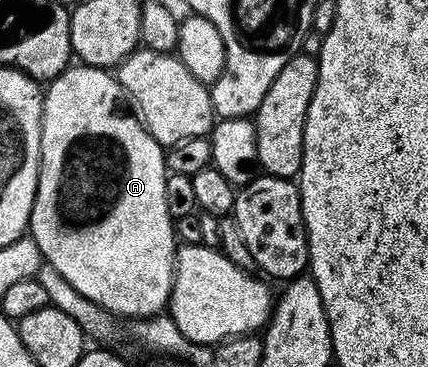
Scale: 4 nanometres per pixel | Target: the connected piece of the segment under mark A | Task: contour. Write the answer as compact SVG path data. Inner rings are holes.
M72 64L56 78L51 79L43 95L43 123L41 124L41 156L39 157L39 179L37 192L31 209L30 237L34 238L42 261L52 265L57 272L66 275L69 284L91 301L110 310L116 316L128 320L148 319L158 315L171 301L171 285L175 279L175 252L177 235L173 225L173 214L167 211L167 178L169 171L164 147L153 140L151 133L138 117L122 114L123 85L114 73L97 66Z

